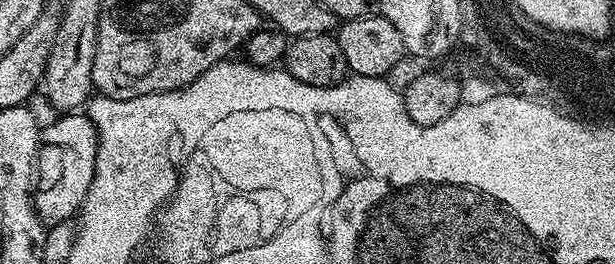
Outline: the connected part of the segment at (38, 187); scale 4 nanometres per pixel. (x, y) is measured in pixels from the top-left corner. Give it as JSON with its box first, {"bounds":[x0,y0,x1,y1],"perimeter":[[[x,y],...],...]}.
{"bounds":[33,111,97,226],"perimeter":[[[80,111],[61,114],[39,132],[33,208],[42,224],[48,226],[64,220],[73,220],[80,213],[91,178],[95,174],[97,131],[88,115]]]}

